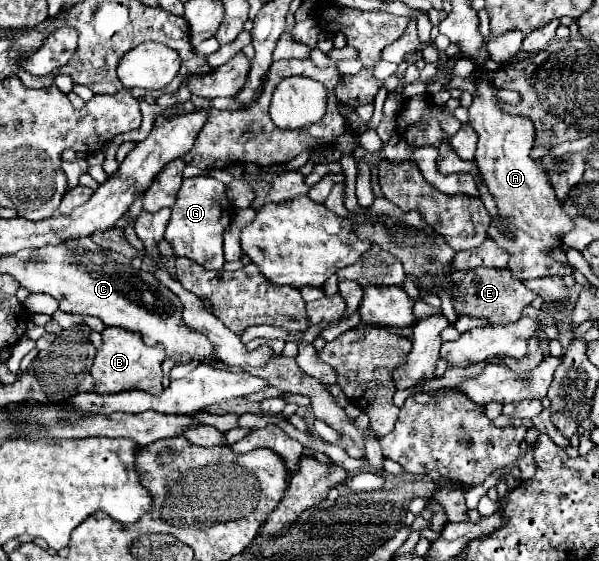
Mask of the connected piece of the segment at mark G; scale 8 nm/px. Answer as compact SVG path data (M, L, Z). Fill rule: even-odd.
M205 176L185 178L171 212L171 220L165 230L165 240L171 244L173 254L177 258L185 256L207 270L221 270L225 264L223 232L231 222L229 218L231 214L229 214L229 202L223 182Z

